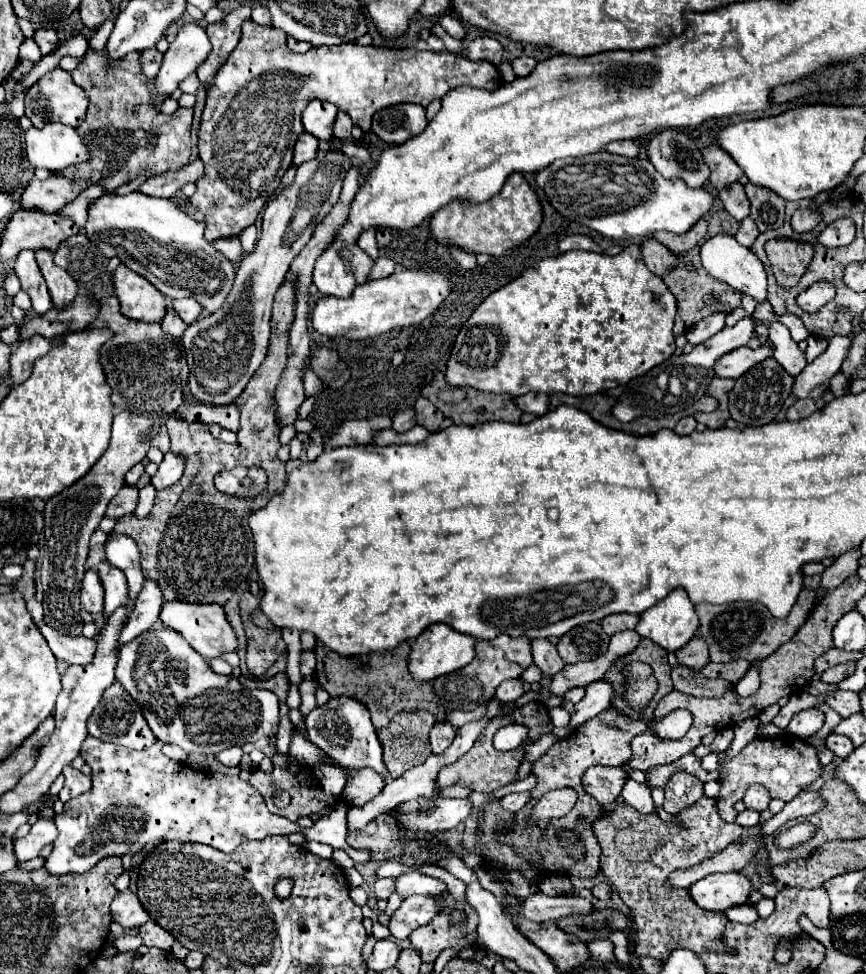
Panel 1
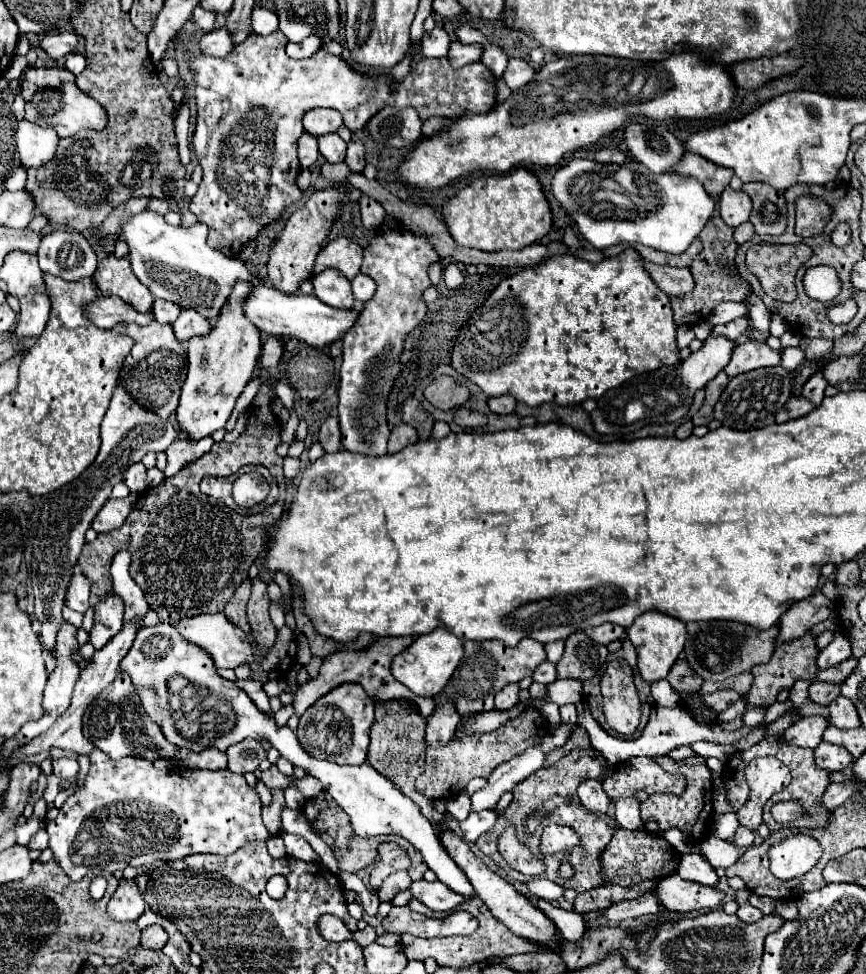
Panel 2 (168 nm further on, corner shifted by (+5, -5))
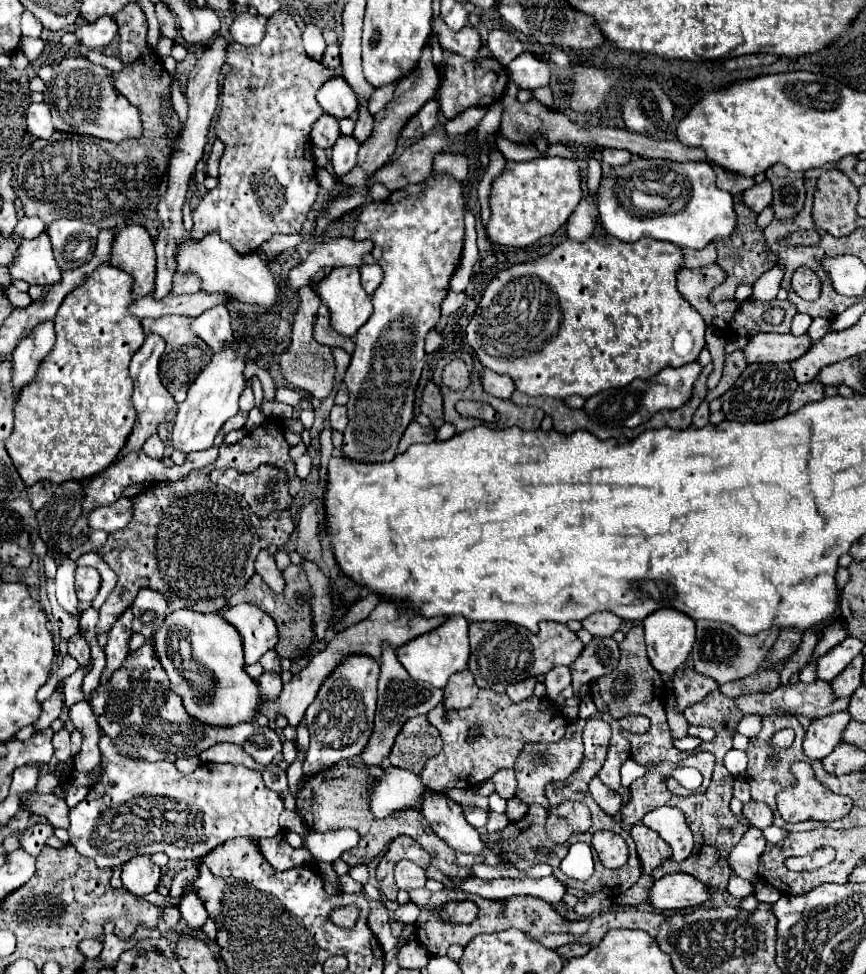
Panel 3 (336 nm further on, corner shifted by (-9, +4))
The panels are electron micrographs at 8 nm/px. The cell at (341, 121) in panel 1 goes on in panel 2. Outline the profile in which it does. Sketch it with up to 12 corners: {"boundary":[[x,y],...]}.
{"boundary":[[338,133],[318,137],[328,163],[344,161],[346,143]]}

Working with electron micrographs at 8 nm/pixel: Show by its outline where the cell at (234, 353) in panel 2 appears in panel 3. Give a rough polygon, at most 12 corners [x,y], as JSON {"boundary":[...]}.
{"boundary":[[244,336],[214,354],[178,404],[170,444],[208,450],[238,412]]}

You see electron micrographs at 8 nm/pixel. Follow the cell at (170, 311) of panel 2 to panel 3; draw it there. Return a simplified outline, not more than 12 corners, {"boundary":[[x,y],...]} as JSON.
{"boundary":[[174,276],[172,294],[196,294],[200,282],[194,276]]}

